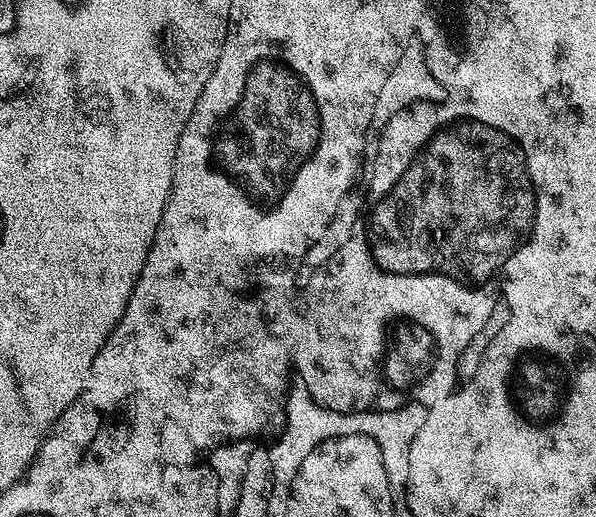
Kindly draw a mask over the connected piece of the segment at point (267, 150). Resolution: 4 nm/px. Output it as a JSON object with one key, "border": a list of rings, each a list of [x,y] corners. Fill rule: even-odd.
{"border":[[[265,54],[265,58],[253,58],[253,62],[249,62],[237,102],[233,102],[233,106],[213,122],[213,130],[209,130],[209,170],[221,174],[221,178],[225,178],[257,214],[273,214],[273,210],[281,210],[281,202],[289,198],[297,174],[317,158],[321,138],[325,138],[325,118],[321,118],[321,102],[317,102],[309,78],[305,78],[285,54]]]}

